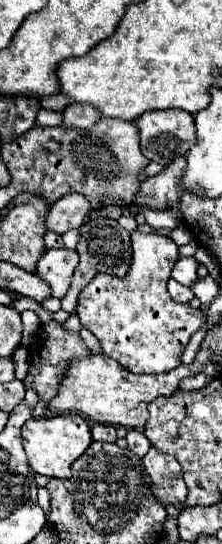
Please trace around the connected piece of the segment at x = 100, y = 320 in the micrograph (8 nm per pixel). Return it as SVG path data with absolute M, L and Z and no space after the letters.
M132 231L132 263L124 279L96 275L80 293L76 315L84 329L100 341L102 351L132 373L164 373L180 365L190 337L206 323L200 309L176 303L166 291L172 265L178 259L178 245L164 235Z

